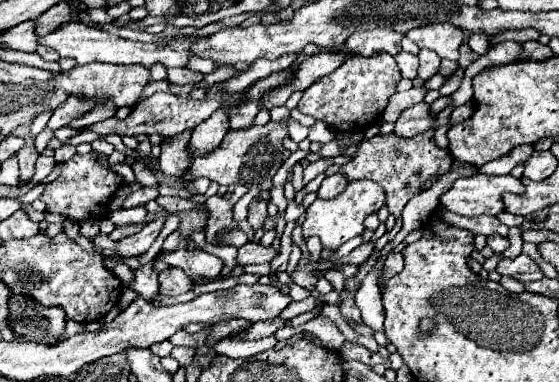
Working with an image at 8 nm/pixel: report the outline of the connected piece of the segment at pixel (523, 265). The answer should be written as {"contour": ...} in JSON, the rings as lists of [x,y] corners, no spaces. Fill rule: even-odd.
{"contour":[[[525,253],[509,259],[509,257],[503,257],[497,265],[497,273],[499,275],[511,275],[511,277],[517,277],[519,281],[527,283],[527,281],[537,281],[543,277],[541,269],[533,263],[533,259]]]}

